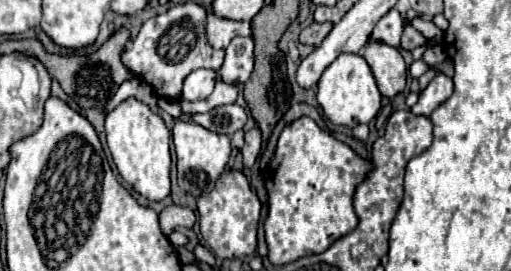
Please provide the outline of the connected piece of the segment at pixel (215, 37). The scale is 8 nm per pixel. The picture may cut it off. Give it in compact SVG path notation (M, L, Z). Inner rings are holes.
M208 16L208 26L206 26L208 42L212 48L226 48L232 38L236 36L250 36L250 24L246 22L236 22L236 20L226 20L218 16Z

